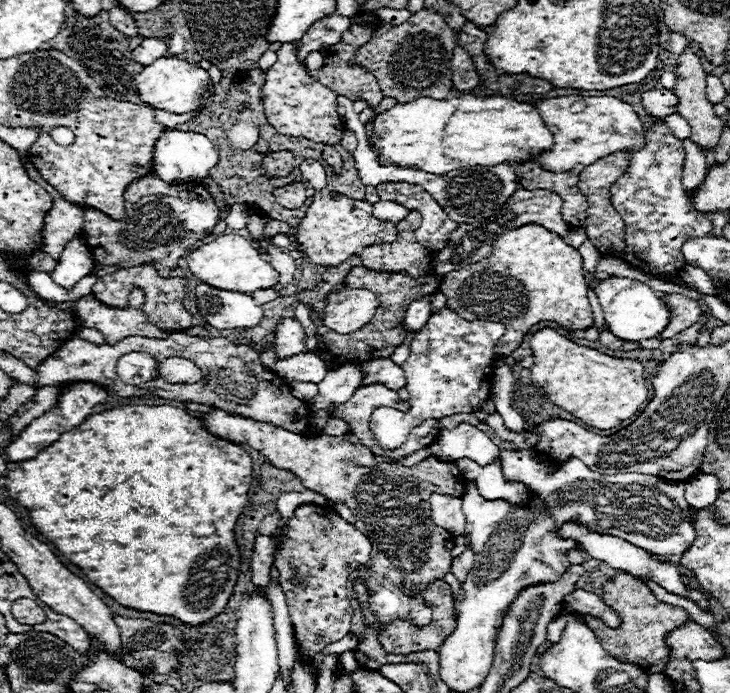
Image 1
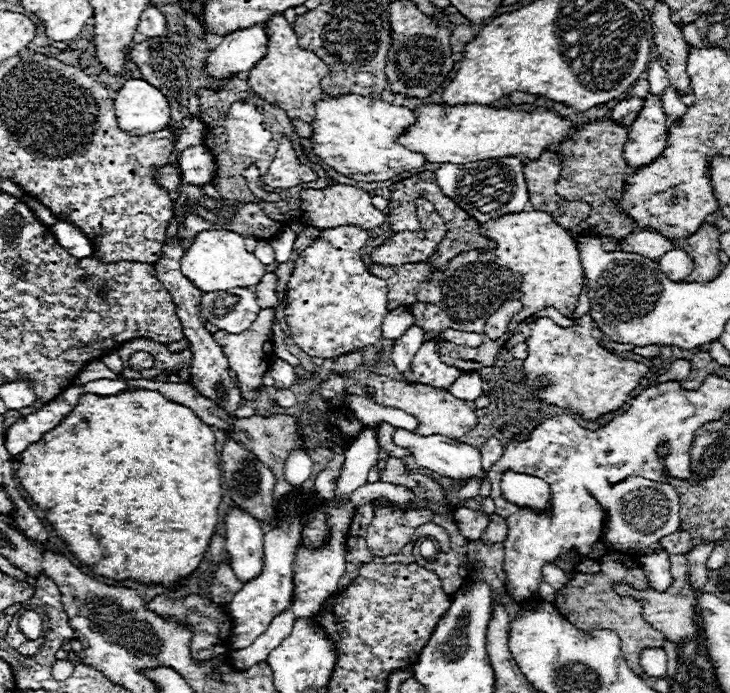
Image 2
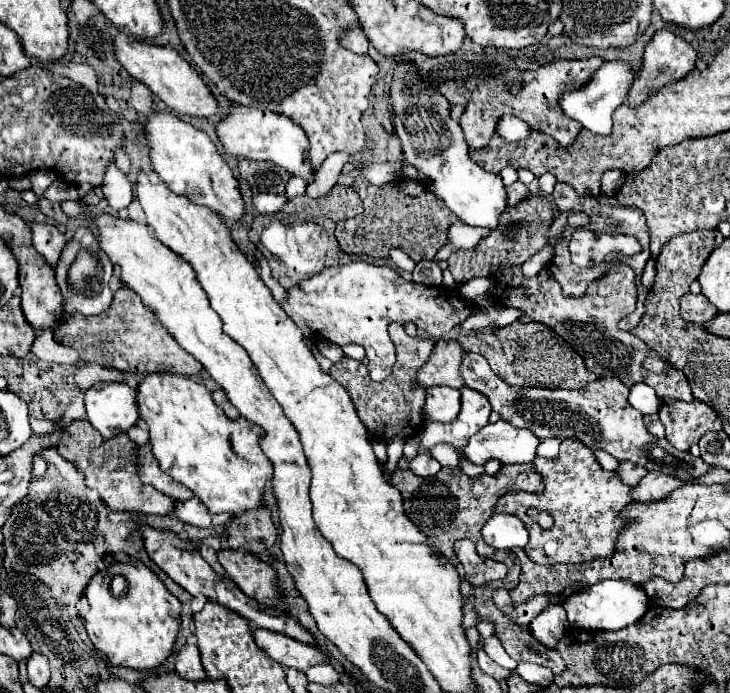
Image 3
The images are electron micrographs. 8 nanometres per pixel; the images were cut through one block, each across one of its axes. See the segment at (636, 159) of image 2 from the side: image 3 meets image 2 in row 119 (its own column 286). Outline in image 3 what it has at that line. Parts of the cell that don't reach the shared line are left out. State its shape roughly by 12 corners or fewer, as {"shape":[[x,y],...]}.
{"shape":[[252,632],[258,648],[284,668],[326,662],[322,650],[278,632]]}

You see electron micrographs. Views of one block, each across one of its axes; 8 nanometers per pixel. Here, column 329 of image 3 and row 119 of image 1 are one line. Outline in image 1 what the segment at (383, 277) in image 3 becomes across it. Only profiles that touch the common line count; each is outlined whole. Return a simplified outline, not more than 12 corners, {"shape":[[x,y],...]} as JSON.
{"shape":[[296,44],[276,50],[262,104],[288,136],[338,144],[336,94],[314,80]]}

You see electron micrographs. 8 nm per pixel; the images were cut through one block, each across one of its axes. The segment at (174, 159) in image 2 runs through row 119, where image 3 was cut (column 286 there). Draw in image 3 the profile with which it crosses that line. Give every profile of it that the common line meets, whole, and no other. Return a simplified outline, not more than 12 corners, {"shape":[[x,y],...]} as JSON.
{"shape":[[290,178],[286,184],[286,198],[302,196],[306,182]]}

